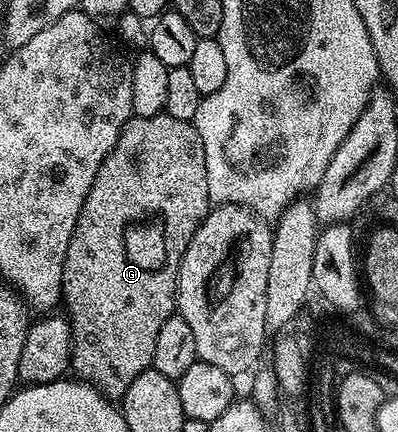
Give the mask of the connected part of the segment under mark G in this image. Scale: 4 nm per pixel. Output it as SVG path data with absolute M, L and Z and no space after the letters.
M164 112L146 118L136 116L130 118L128 124L121 129L121 135L115 148L111 148L111 152L103 160L103 164L95 176L95 184L91 184L91 192L87 192L83 212L79 212L79 220L75 224L75 232L71 232L71 244L67 244L67 256L63 264L63 280L61 281L63 310L69 319L69 326L73 330L71 370L80 381L94 386L100 394L104 394L110 400L120 400L127 392L127 388L131 388L135 376L139 376L144 370L152 367L155 356L155 339L159 337L159 328L163 328L165 321L178 309L177 275L181 261L184 253L187 252L192 236L195 235L196 230L210 211L211 203L207 188L207 164L203 152L203 140L192 122L175 120L175 116Z

